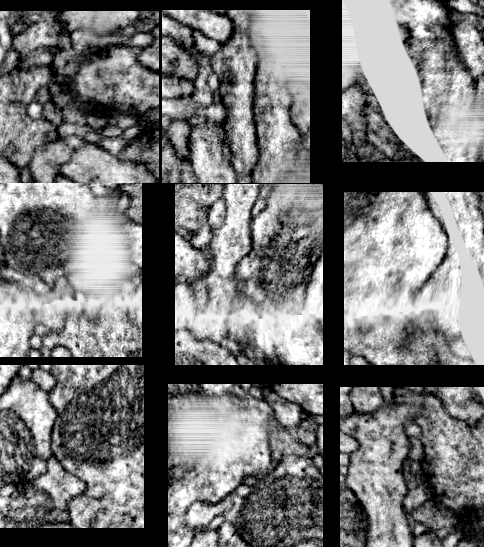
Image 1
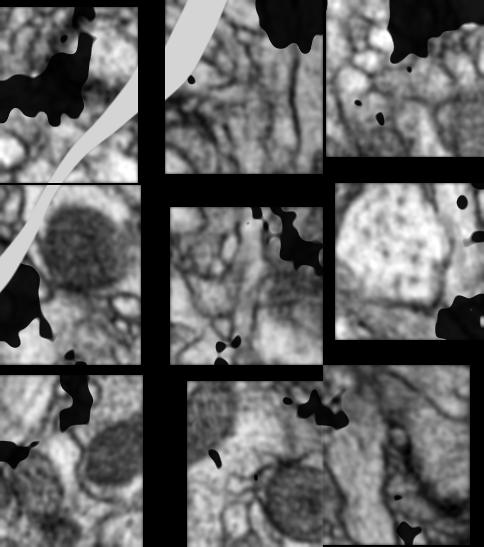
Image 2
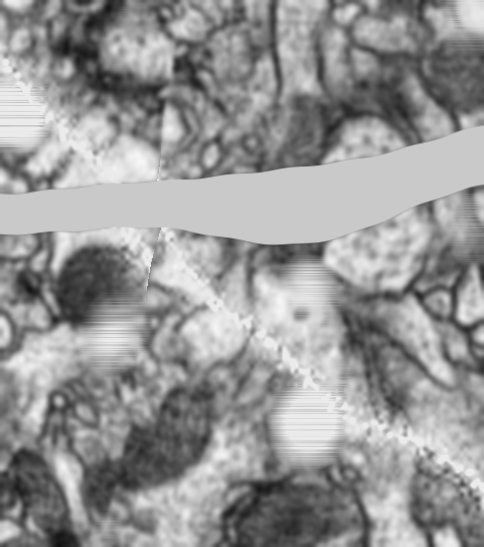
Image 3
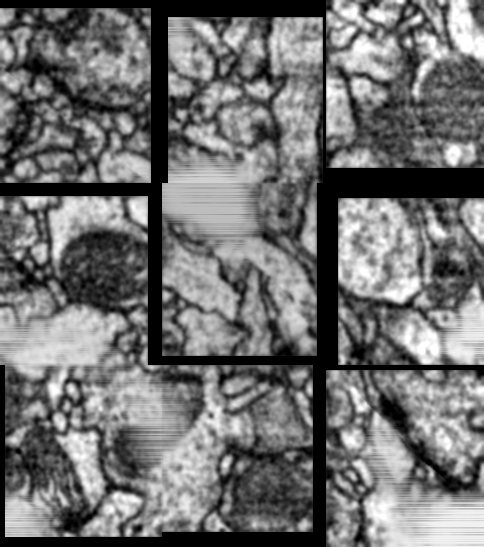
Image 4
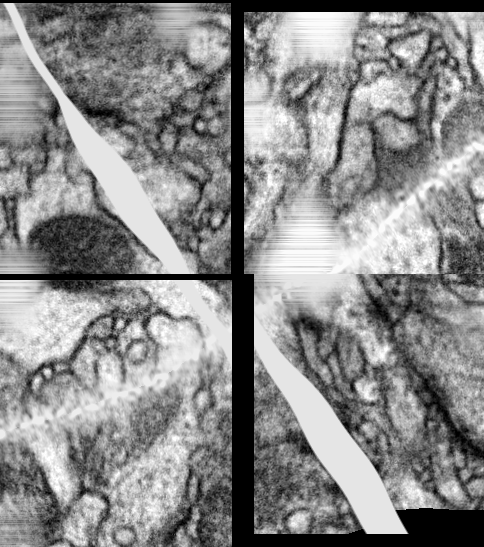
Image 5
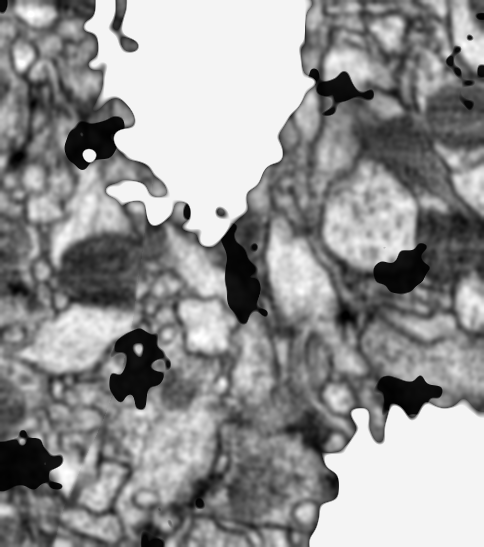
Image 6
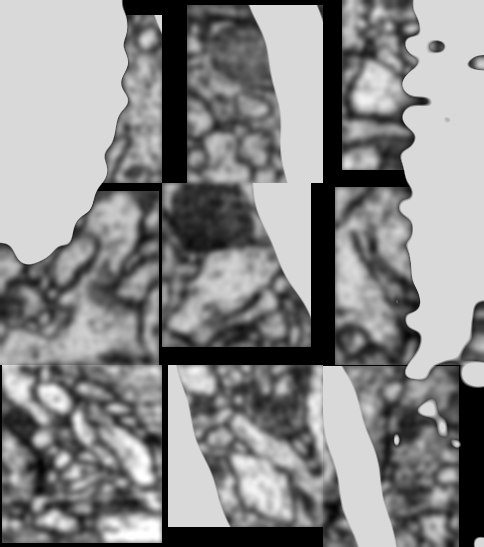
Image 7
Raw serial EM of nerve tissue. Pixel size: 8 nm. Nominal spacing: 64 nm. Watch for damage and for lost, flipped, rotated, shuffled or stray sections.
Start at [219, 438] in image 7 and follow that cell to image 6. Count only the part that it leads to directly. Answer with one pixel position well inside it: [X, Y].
[167, 284]

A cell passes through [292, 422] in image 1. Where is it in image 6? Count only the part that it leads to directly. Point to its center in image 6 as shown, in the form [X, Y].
[302, 333]

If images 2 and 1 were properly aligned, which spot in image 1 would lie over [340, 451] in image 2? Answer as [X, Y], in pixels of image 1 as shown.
[363, 471]

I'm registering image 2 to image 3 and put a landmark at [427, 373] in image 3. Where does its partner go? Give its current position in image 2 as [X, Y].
[432, 405]

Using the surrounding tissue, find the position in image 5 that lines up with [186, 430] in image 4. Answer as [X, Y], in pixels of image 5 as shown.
[162, 440]

